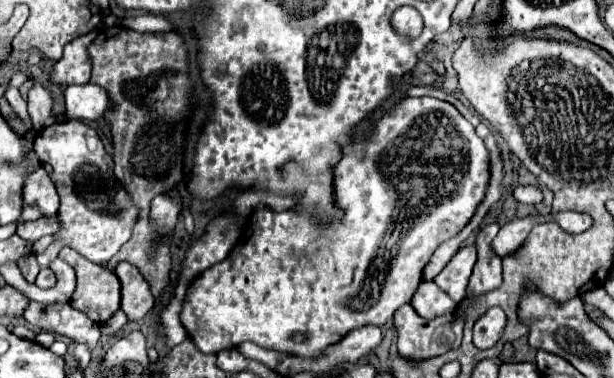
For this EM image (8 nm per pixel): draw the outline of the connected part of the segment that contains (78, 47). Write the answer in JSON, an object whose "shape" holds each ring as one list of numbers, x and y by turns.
{"shape":[[96,31,70,41,64,47,64,55,60,61,54,63,50,71,50,81,54,85,72,85,72,83,88,83,90,79,90,57,86,53,88,45,94,41]]}

